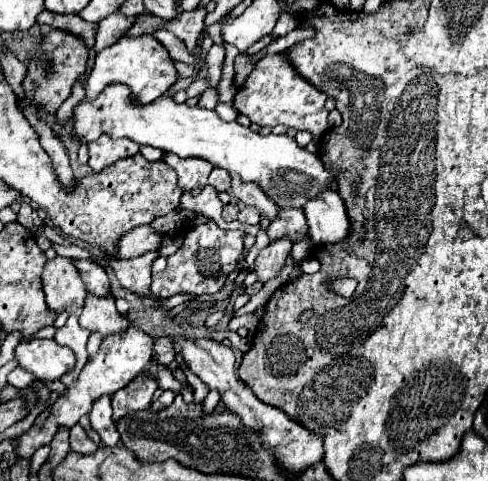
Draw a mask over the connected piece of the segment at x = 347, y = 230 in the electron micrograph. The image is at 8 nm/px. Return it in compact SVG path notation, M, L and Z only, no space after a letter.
M325 189L319 193L319 199L311 199L303 211L307 215L313 245L335 245L353 237L353 225L345 201L335 189Z

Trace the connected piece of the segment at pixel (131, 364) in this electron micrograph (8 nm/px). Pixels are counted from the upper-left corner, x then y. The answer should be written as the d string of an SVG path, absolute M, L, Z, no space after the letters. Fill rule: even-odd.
M131 325L129 331L123 333L123 335L111 335L107 339L103 339L103 343L99 347L99 353L93 359L87 361L87 365L79 373L77 383L67 387L67 393L55 401L51 417L45 421L43 429L31 427L27 433L19 435L13 441L15 453L21 455L21 457L31 457L37 447L47 445L51 441L51 437L57 433L57 425L73 427L91 409L91 403L97 399L97 395L105 395L105 393L113 395L115 391L123 389L135 375L143 373L147 369L151 357L153 357L153 341L155 339L151 335L147 335L143 329L139 329L137 325Z

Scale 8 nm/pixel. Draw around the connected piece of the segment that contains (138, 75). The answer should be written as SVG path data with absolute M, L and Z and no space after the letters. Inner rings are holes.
M123 37L115 45L103 49L95 57L95 67L89 73L89 79L85 83L85 101L91 101L99 97L105 87L113 83L127 85L131 89L133 103L137 105L149 105L151 101L159 99L167 93L167 89L177 81L177 71L173 67L173 61L169 59L165 47L155 37Z

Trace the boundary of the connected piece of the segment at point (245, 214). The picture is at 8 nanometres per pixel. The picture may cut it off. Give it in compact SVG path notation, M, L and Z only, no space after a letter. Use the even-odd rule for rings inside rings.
M243 207L237 221L245 223L245 225L257 225L261 221L261 215L259 215L259 211L255 211L255 207Z

